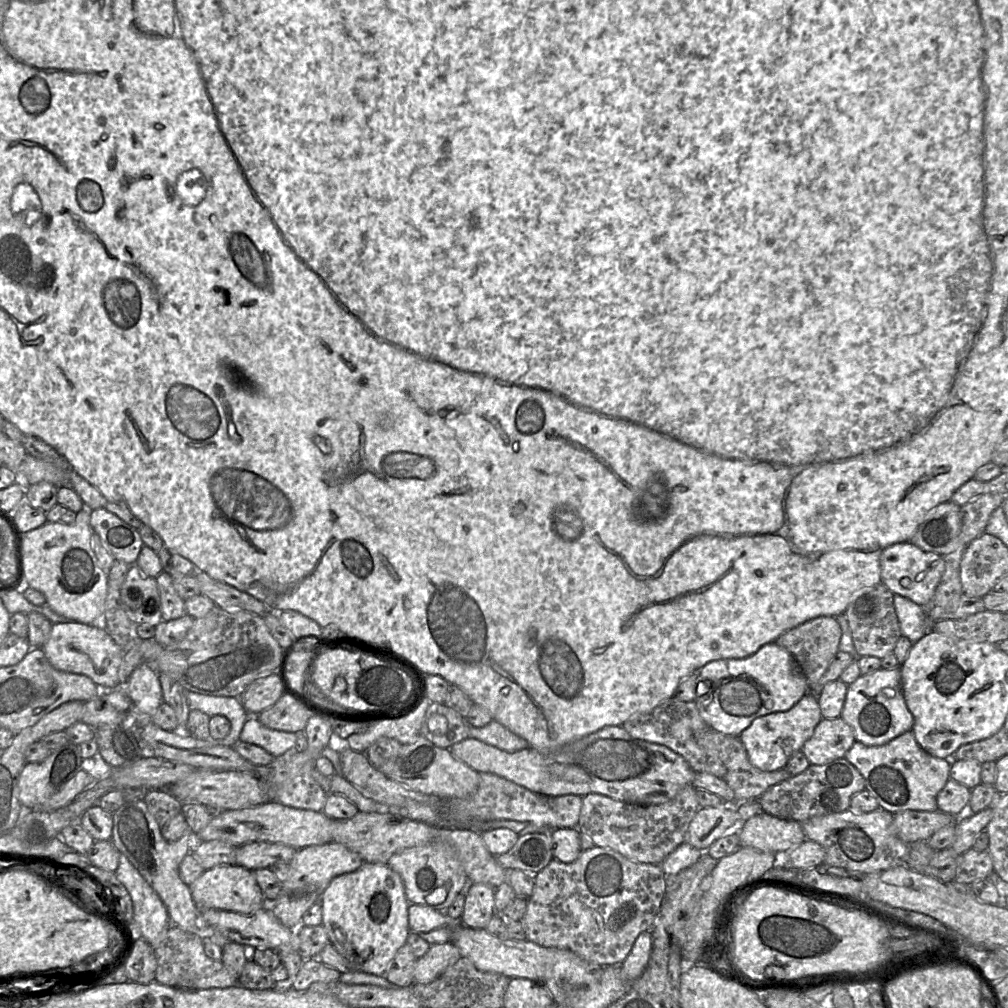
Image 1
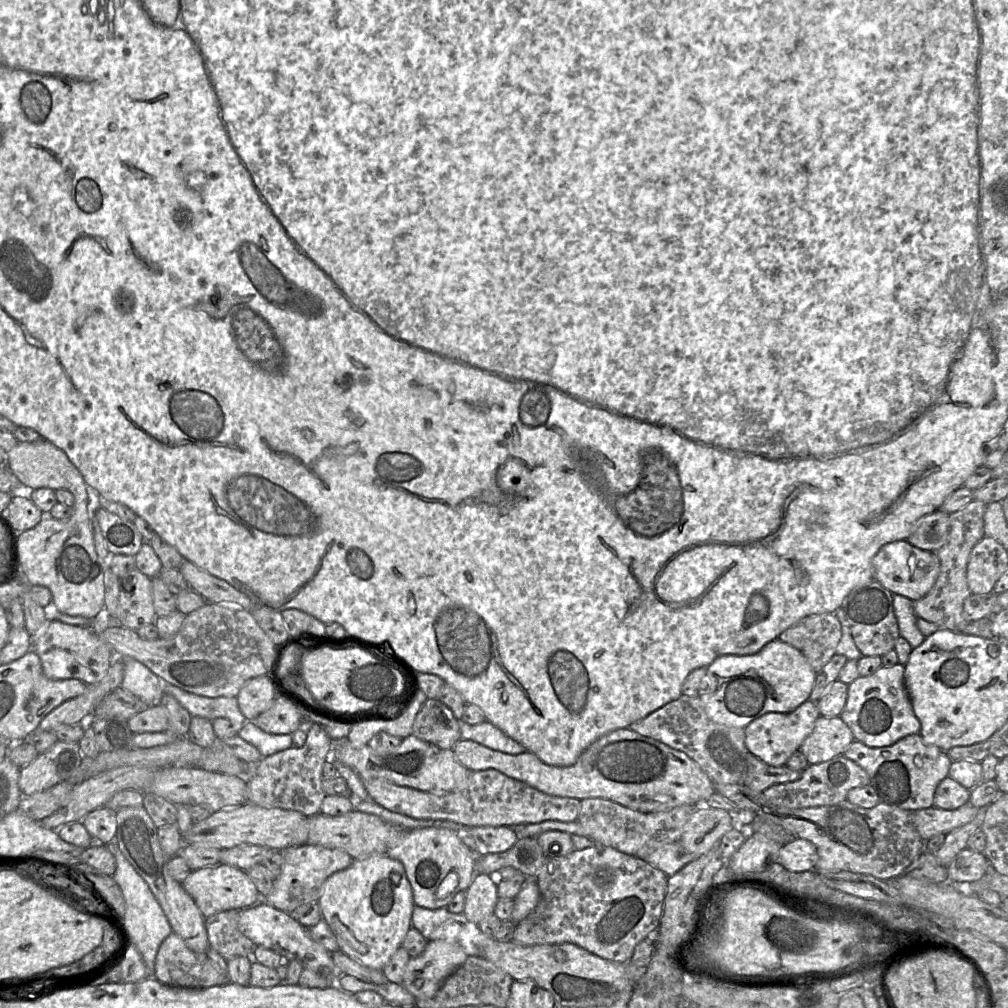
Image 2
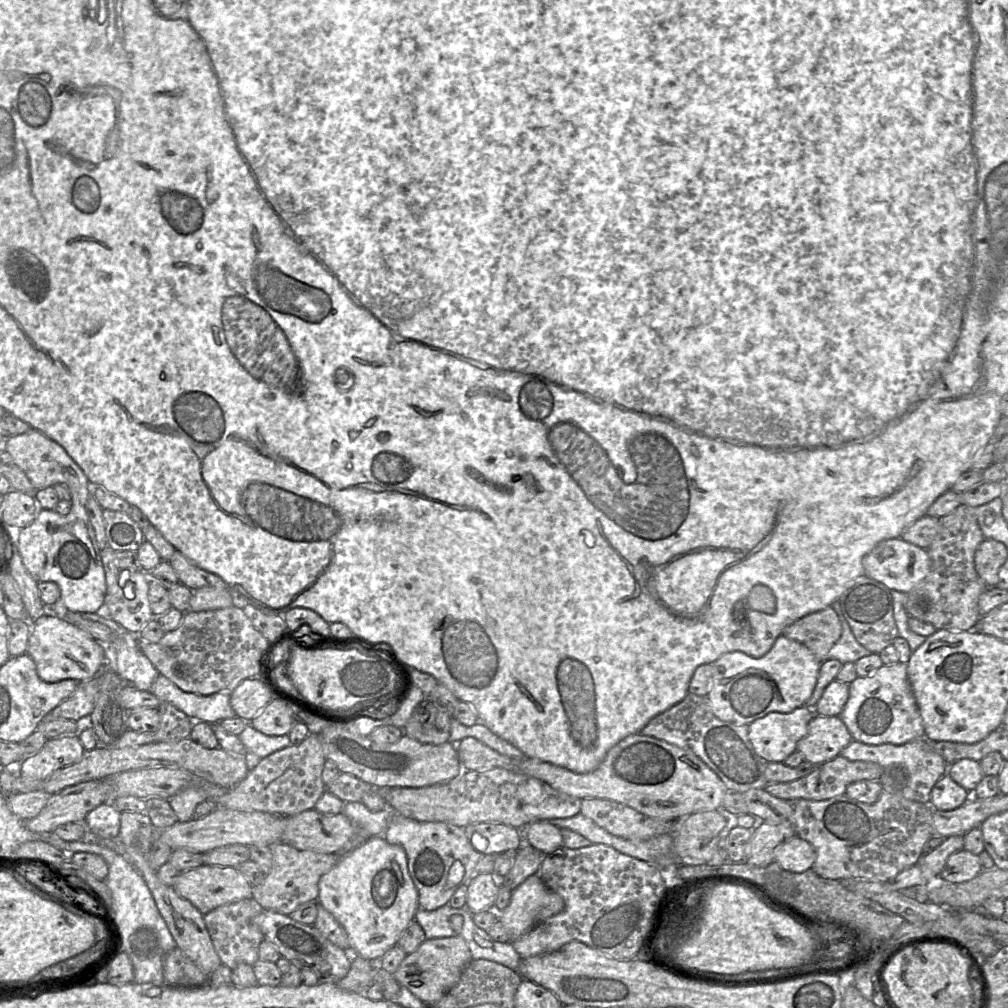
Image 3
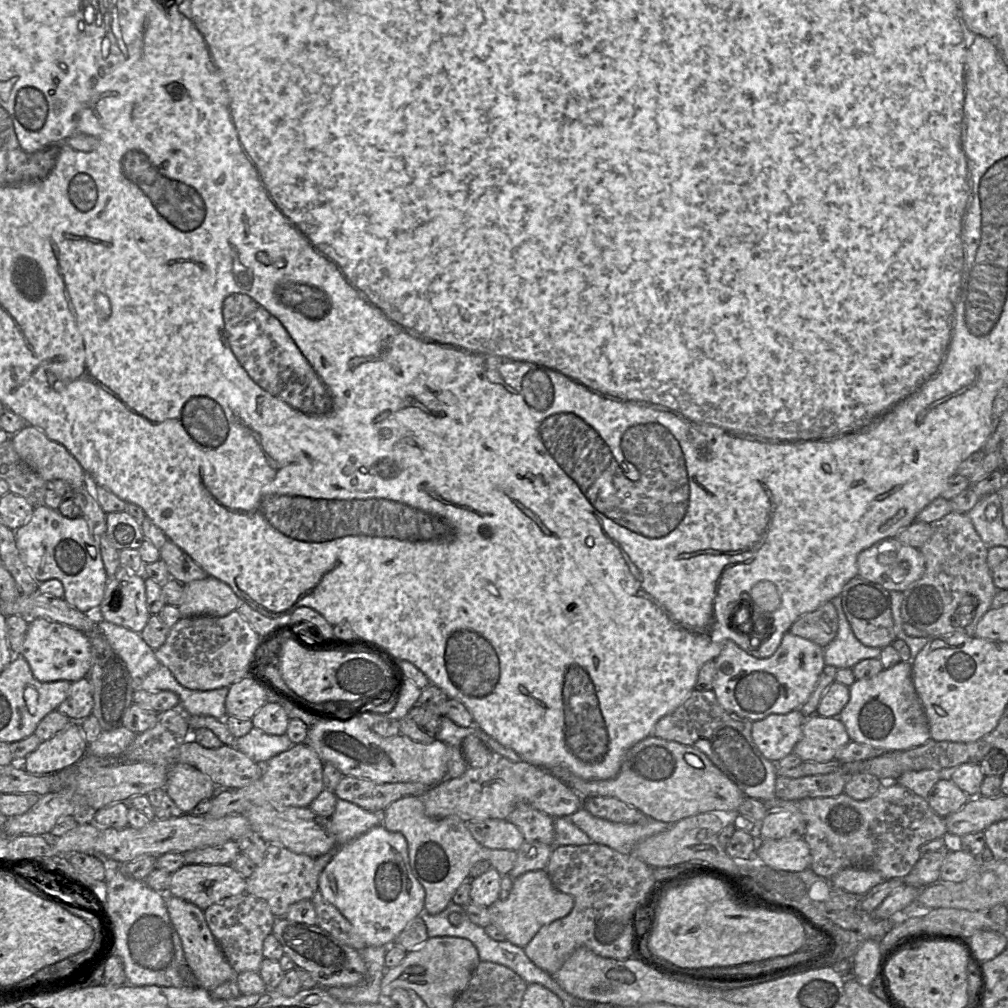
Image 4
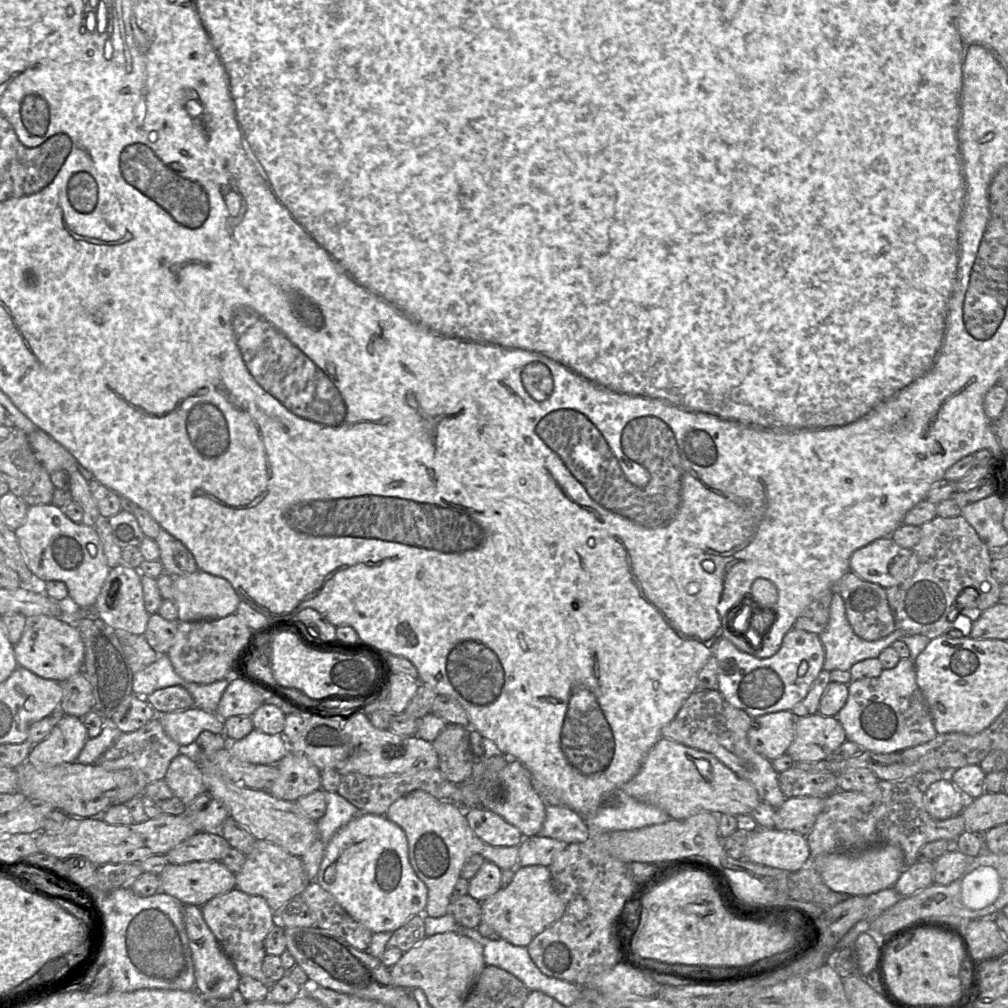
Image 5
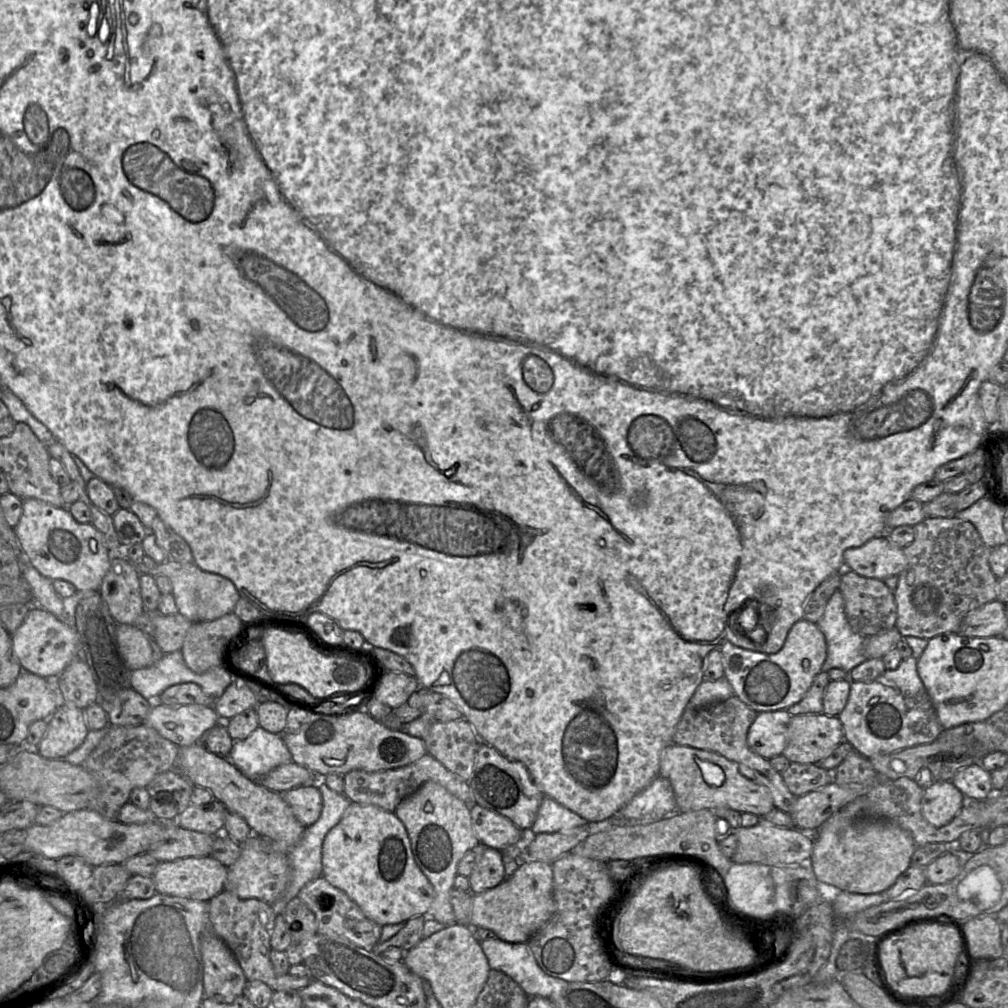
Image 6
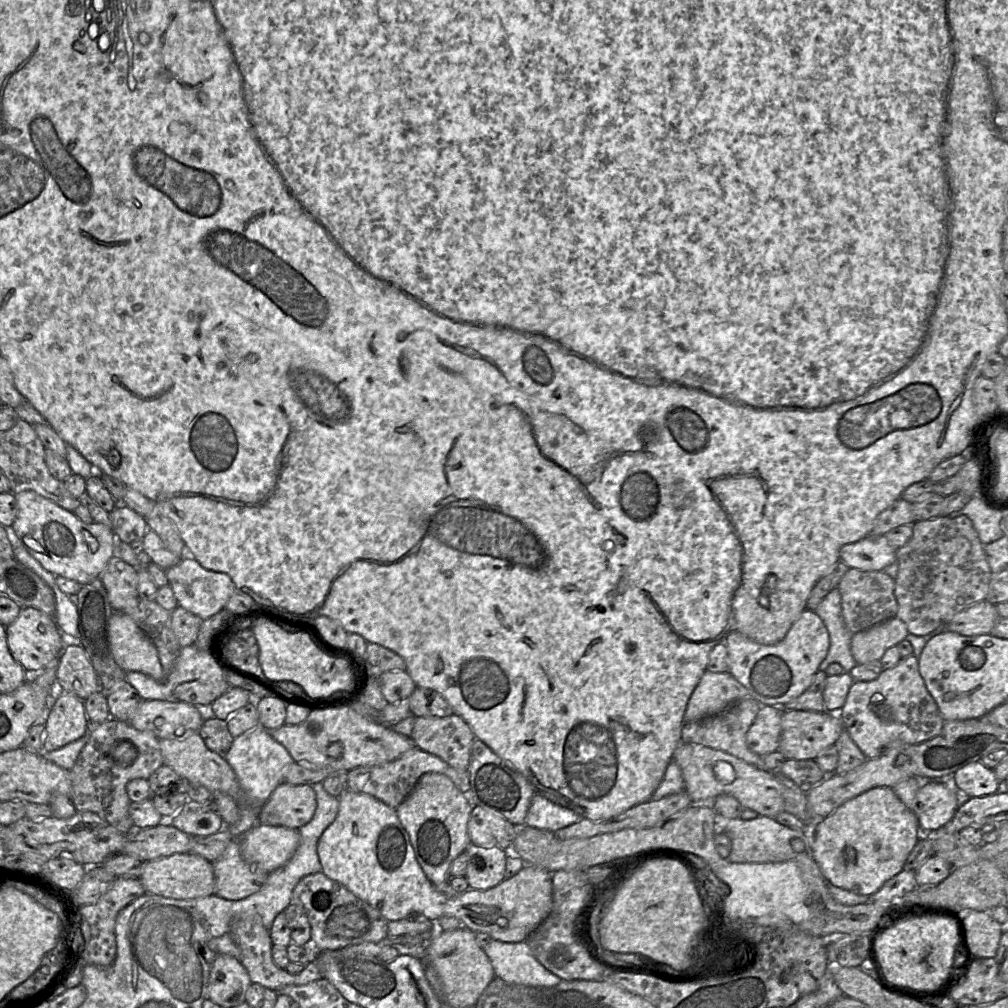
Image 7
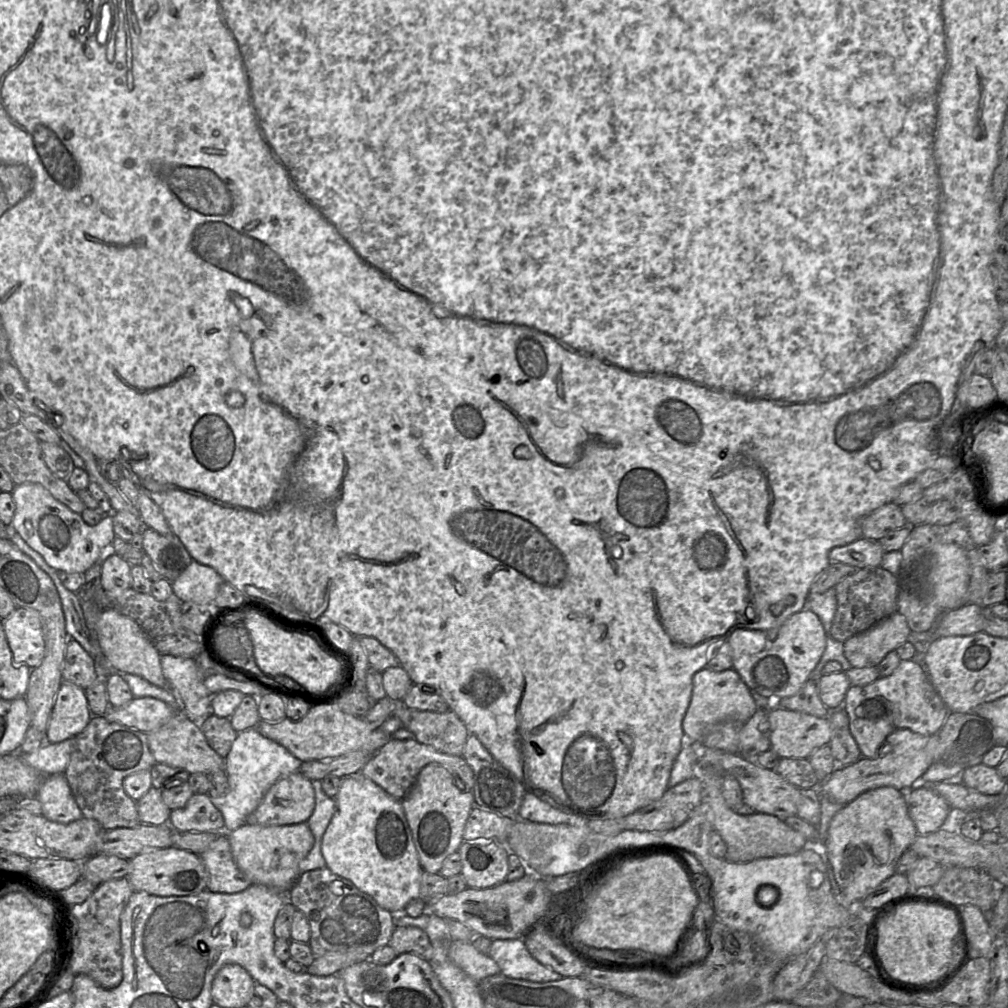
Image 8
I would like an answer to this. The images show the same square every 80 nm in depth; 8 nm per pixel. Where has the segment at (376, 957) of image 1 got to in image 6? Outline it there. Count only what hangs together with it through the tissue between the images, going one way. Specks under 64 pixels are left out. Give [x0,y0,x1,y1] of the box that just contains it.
[322,803,434,926]

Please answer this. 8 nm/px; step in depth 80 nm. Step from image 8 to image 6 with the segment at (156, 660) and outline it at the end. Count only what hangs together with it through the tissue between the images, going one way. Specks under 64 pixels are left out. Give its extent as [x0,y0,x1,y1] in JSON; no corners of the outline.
[116,624,154,671]

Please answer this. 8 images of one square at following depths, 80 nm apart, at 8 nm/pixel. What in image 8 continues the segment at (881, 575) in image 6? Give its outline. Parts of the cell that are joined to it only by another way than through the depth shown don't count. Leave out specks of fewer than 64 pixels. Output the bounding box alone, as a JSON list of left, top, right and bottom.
[828,537,884,569]

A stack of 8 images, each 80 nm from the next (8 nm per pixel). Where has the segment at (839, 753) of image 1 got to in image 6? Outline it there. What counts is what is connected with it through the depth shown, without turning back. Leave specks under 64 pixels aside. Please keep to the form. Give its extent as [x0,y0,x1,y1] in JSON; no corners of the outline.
[782,715,844,764]

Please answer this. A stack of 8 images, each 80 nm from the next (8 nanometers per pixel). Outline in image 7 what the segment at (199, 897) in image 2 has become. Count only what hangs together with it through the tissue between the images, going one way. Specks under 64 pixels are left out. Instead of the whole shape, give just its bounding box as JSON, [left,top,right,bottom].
[139,853,214,899]

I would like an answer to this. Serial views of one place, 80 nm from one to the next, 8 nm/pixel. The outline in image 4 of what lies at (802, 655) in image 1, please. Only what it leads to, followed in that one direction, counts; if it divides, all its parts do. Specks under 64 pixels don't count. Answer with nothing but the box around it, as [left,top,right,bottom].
[788,601,837,648]

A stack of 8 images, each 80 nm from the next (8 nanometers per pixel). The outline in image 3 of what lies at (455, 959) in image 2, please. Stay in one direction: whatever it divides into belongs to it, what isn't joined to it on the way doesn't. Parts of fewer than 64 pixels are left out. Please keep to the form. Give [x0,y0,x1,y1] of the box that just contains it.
[392,937,471,1006]

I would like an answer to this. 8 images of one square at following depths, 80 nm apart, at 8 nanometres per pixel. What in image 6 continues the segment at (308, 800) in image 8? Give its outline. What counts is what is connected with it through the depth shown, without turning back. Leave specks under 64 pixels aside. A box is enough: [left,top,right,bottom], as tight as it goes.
[282,784,323,827]

